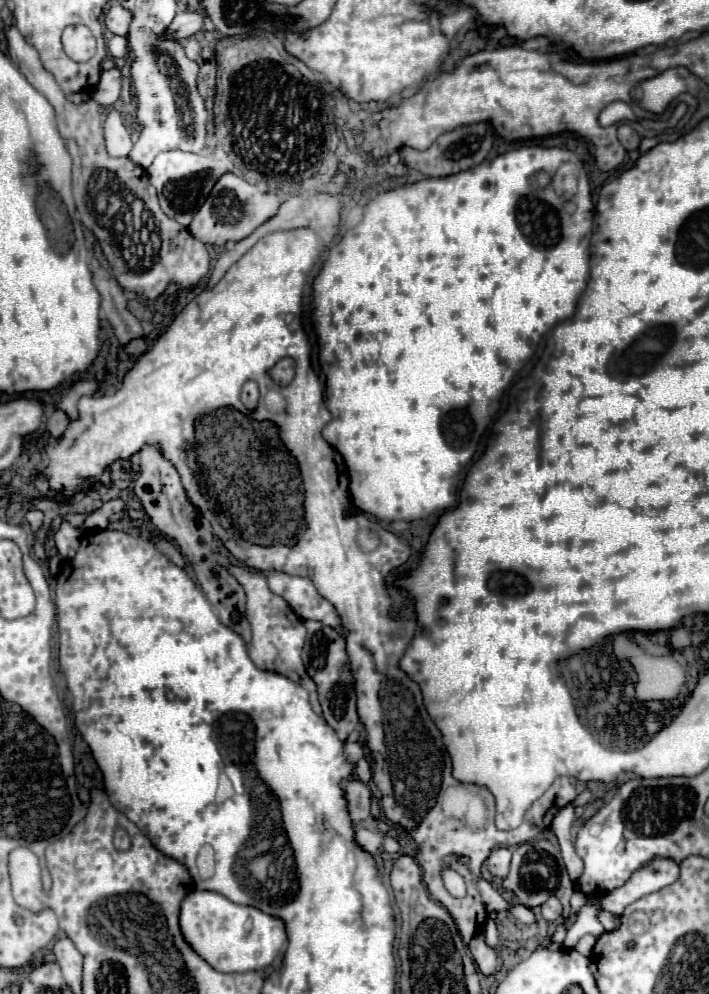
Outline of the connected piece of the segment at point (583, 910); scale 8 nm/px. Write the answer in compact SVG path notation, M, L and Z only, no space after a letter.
M584 905L584 907L580 907L580 911L576 915L576 923L567 930L563 944L575 945L586 933L602 935L604 933L604 927L596 919L596 913L598 913L598 907L596 905Z

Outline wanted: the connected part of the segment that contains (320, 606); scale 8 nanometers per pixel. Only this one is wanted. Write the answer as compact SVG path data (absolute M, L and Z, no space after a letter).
M278 571L266 573L266 577L272 593L280 595L302 619L316 619L334 629L342 627L336 607L316 591L310 579L292 577Z

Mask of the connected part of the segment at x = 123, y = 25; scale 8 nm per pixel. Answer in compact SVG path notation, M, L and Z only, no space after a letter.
M114 3L114 5L110 7L110 11L106 13L104 23L106 23L106 27L108 27L108 31L110 31L110 33L126 37L130 19L132 19L132 13L130 13L130 11L124 11L124 7L120 7L118 3Z

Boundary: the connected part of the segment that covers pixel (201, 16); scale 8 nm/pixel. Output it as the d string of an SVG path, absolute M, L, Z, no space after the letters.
M204 11L178 13L174 23L172 23L172 31L176 31L176 35L180 35L180 39L190 37L190 35L194 35L194 33L204 29L204 19L206 19Z

